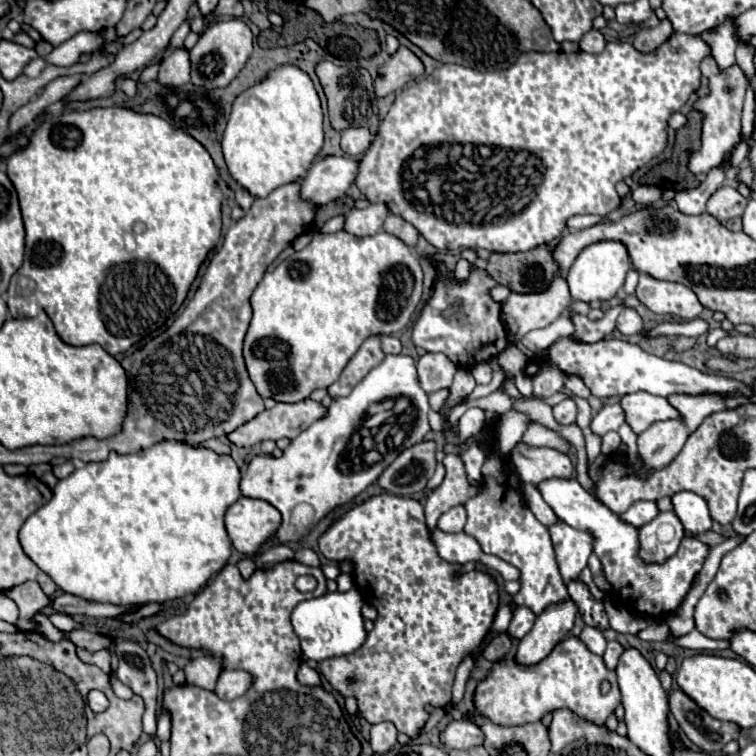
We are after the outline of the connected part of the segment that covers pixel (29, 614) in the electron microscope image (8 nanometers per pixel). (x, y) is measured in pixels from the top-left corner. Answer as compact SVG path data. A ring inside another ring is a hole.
M26 581L6 591L6 595L18 605L20 617L16 627L22 631L32 631L35 627L34 614L40 613L48 605L48 595L42 593L42 587L36 581Z

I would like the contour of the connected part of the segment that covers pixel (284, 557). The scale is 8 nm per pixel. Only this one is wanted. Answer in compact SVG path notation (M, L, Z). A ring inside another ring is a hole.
M276 545L268 551L264 551L262 555L256 557L256 569L260 567L272 567L272 563L282 563L282 561L288 561L294 557L294 551L288 549L286 545Z

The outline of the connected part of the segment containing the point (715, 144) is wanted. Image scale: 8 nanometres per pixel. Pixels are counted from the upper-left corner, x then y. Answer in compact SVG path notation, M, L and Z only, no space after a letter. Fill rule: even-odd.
M708 57L702 61L700 71L702 71L702 75L708 77L710 93L696 101L696 109L704 113L704 127L702 127L702 147L700 147L700 151L692 153L690 161L688 161L688 169L694 175L706 175L714 167L720 167L724 155L740 143L740 117L742 117L744 93L748 87L748 79L744 77L744 73L738 65L732 65L726 71L718 71L716 61L712 57Z

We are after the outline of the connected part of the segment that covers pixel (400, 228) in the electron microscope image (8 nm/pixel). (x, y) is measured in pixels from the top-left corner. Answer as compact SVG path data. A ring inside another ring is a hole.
M390 215L390 217L384 221L384 229L386 229L386 233L402 239L408 247L414 247L416 241L418 241L418 235L420 235L408 221L404 221L404 219L398 217L398 215Z

